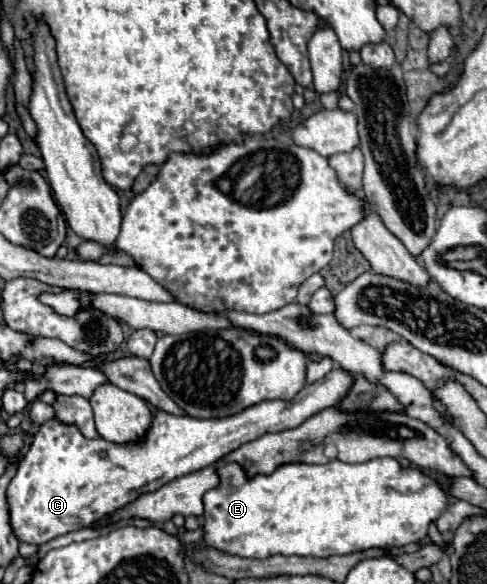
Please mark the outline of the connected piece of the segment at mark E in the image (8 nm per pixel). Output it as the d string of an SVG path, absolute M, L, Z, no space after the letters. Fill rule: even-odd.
M393 457L383 459L371 459L365 463L343 463L343 461L329 461L325 465L307 465L307 463L291 463L281 465L271 475L257 475L255 479L247 479L243 469L237 463L227 463L219 469L221 485L217 489L211 489L205 497L205 541L225 553L239 555L239 557L253 557L253 559L267 559L271 555L301 555L301 557L331 557L331 555L347 555L355 551L365 551L371 547L403 547L407 543L421 543L427 537L429 523L437 521L439 515L449 507L449 493L441 483L437 483L433 477L425 475L421 469L403 467Z

